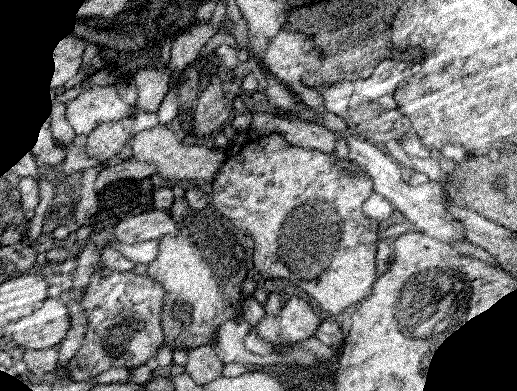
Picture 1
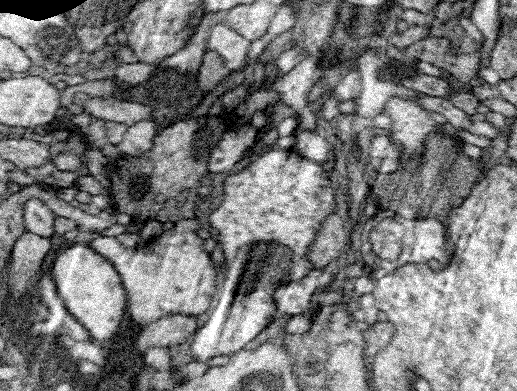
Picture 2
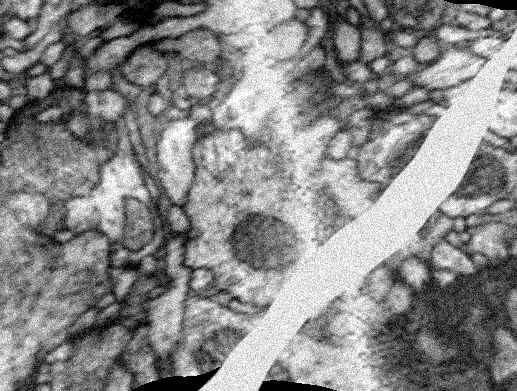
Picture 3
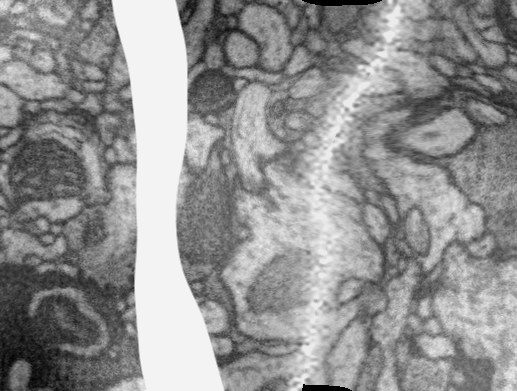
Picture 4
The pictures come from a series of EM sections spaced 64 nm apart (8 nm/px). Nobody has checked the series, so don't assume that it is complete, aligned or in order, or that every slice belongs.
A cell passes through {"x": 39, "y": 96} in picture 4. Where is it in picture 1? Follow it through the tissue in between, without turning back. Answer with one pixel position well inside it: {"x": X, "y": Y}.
{"x": 17, "y": 297}

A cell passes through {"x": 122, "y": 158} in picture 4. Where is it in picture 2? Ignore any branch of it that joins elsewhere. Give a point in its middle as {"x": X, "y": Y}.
{"x": 138, "y": 139}

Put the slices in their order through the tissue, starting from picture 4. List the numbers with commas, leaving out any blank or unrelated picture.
4, 3, 1, 2

